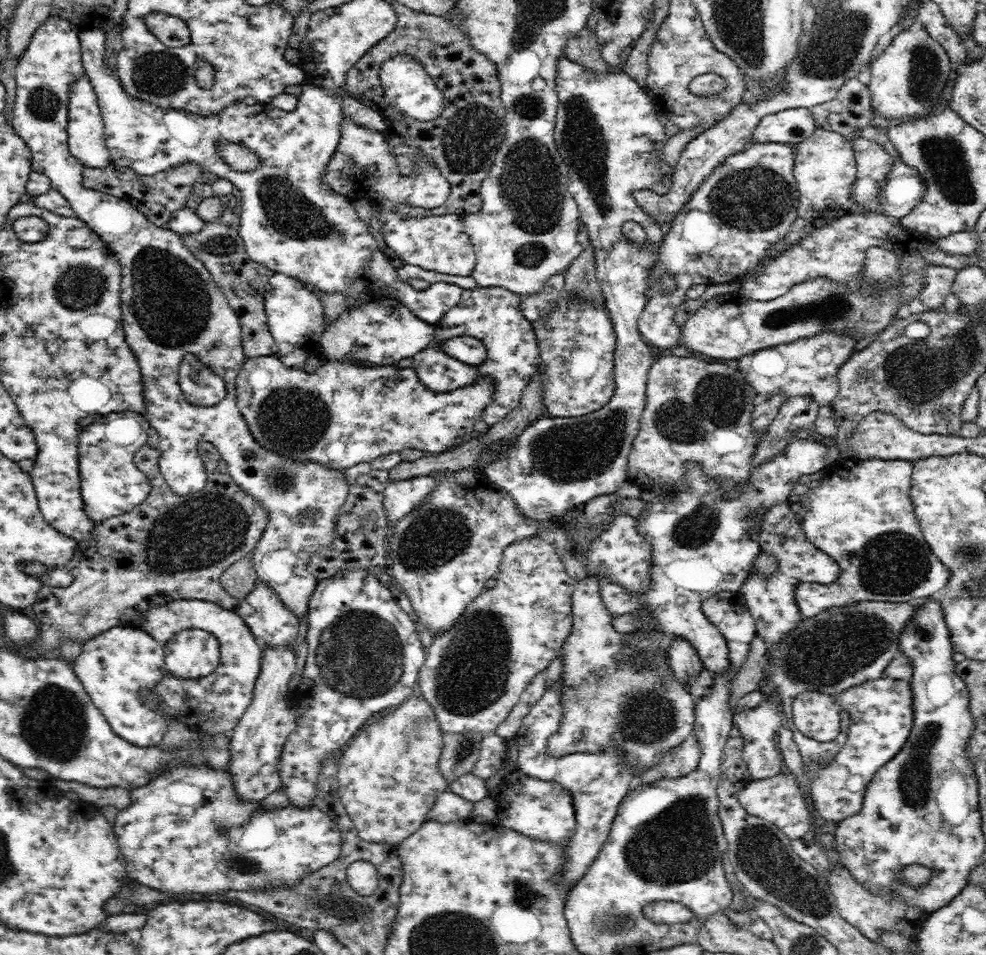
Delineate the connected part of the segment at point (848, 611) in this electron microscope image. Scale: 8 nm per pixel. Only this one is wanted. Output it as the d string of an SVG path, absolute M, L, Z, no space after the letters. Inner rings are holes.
M864 600L833 607L803 622L778 645L766 645L766 663L770 663L769 682L776 685L783 705L784 726L793 733L802 756L803 770L810 765L827 765L847 740L851 719L844 714L841 731L830 742L821 743L804 736L793 723L794 699L806 691L837 695L866 680L876 680L900 651L900 635L919 606L914 604Z

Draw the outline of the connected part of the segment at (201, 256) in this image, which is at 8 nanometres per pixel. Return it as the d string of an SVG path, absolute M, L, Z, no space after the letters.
M224 207L221 215L213 221L205 223L202 230L190 236L182 236L186 248L193 252L198 260L210 271L213 279L224 291L230 307L240 319L243 351L246 358L256 356L274 356L278 352L275 338L269 331L267 314L265 313L265 286L270 277L277 272L258 264L246 252L244 240L239 234L240 216L230 207Z

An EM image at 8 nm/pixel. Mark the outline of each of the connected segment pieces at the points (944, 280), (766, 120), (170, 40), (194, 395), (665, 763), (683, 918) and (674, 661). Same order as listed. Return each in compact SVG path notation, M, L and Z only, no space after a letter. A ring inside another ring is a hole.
M928 264L921 293L909 302L910 314L918 315L942 308L959 270Z
M803 107L790 108L764 116L753 131L751 143L752 145L768 142L800 145L816 130L816 122L810 110Z
M150 12L143 17L143 24L167 47L186 46L190 42L190 29L186 22L177 16Z
M184 355L179 366L179 385L190 404L212 406L227 395L222 376L214 374L196 355Z
M692 732L686 736L686 740L681 742L676 748L669 750L657 765L644 771L636 779L637 784L652 784L662 779L680 778L690 774L700 762L701 750L698 739Z
M670 900L650 902L642 908L642 913L653 922L653 925L667 928L681 927L694 918L694 913L684 904Z
M680 637L672 638L672 644L668 648L669 667L673 671L678 682L688 688L695 676L704 669L704 665L695 652L695 649Z

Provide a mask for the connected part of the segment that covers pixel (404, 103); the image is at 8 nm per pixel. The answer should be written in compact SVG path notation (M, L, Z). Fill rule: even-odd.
M394 54L382 64L379 71L385 102L388 108L395 109L395 116L402 114L422 123L428 123L441 116L445 108L444 97L433 78L415 58L410 58L407 54Z

